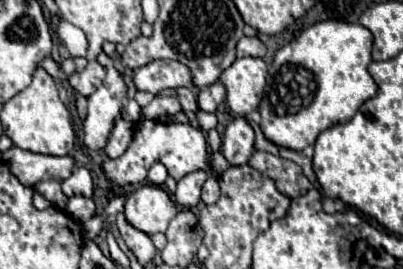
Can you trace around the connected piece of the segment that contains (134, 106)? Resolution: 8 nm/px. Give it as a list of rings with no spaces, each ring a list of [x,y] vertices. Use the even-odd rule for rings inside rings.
[[[128,99],[121,113],[121,118],[131,122],[138,122],[140,117],[141,107],[134,99]]]

